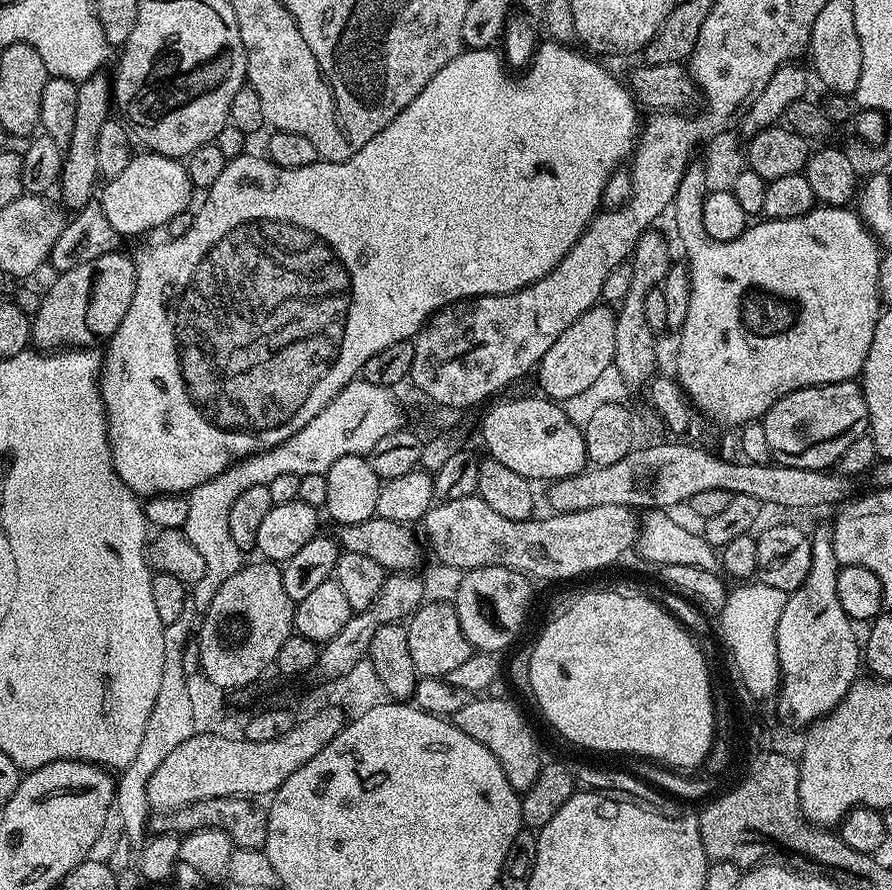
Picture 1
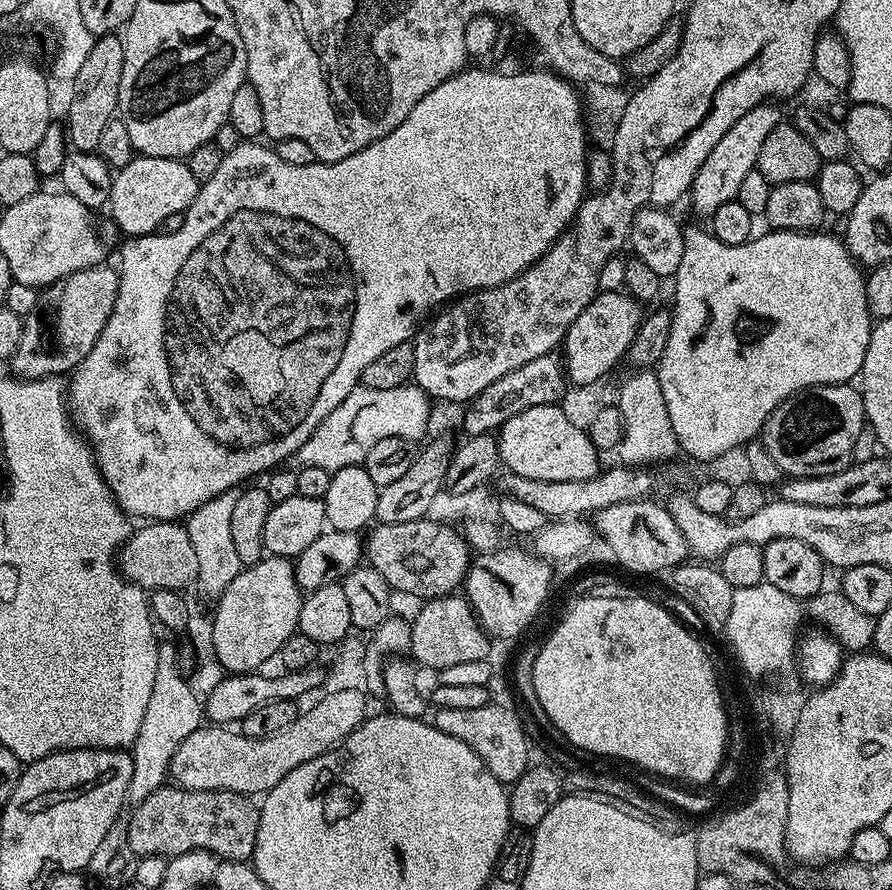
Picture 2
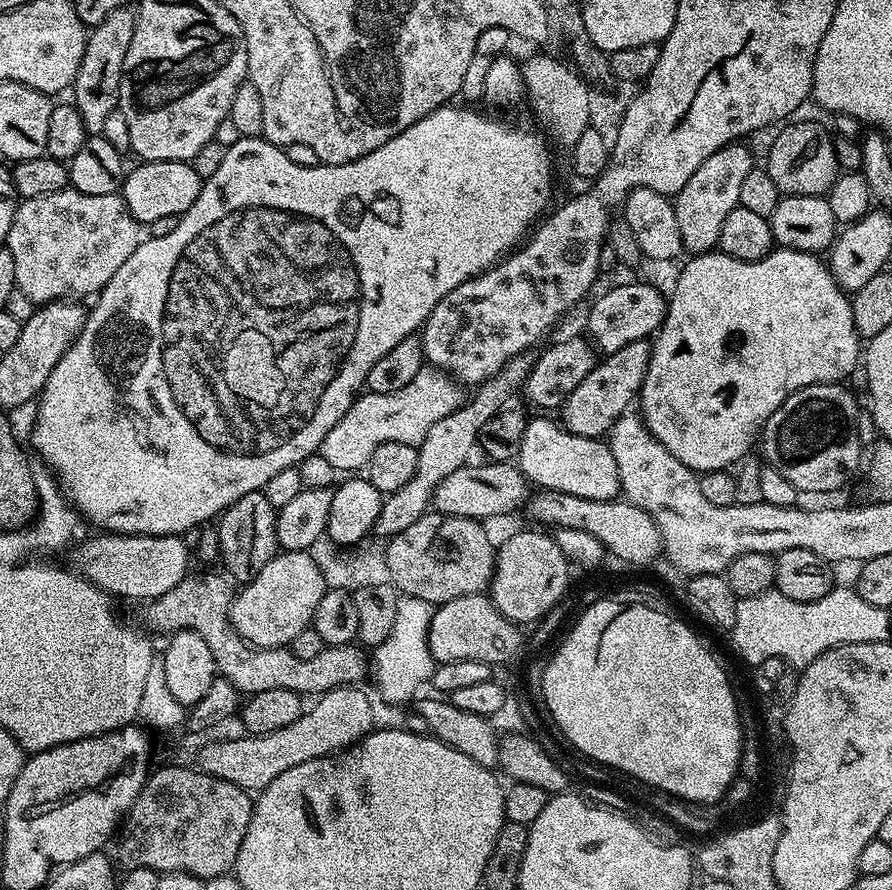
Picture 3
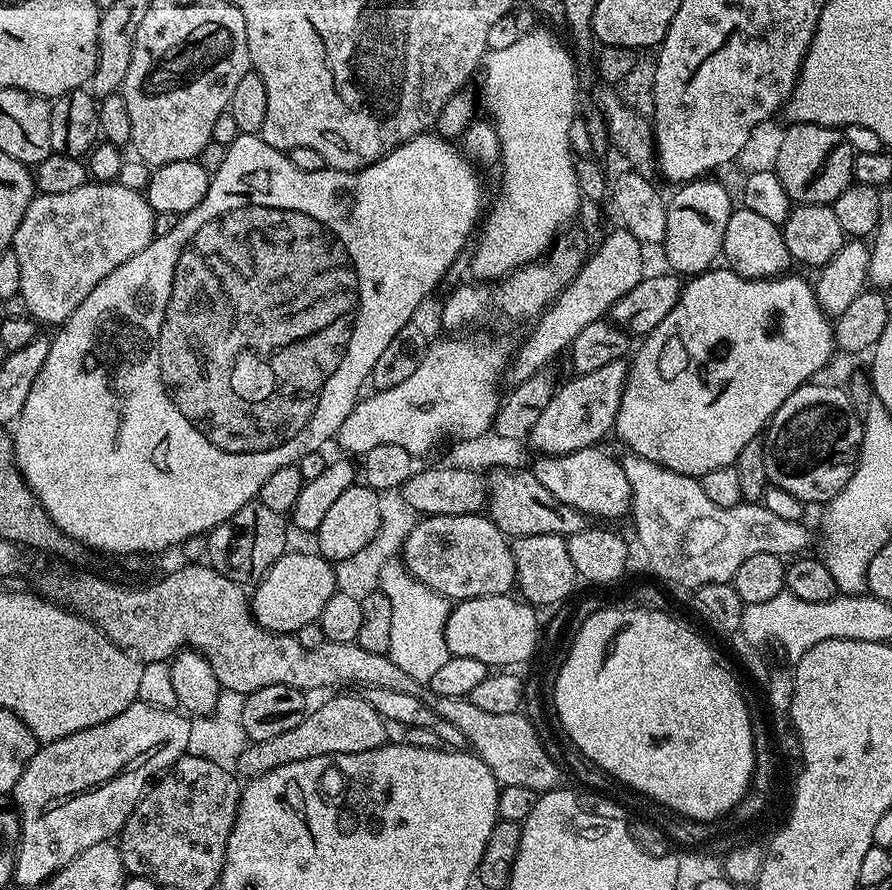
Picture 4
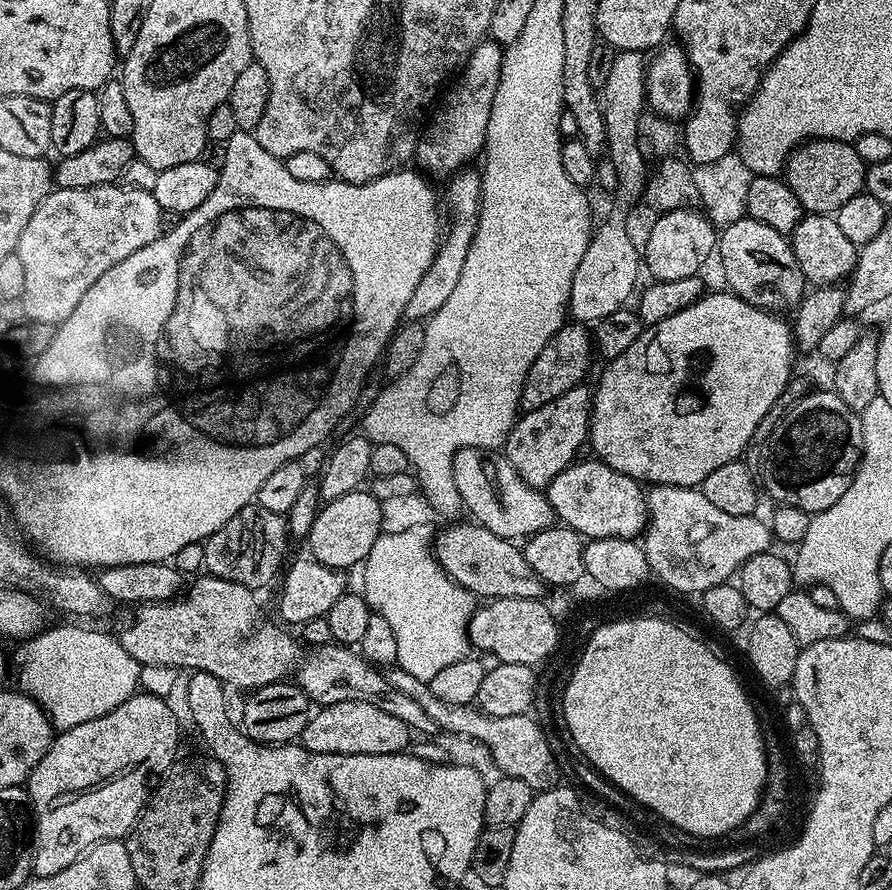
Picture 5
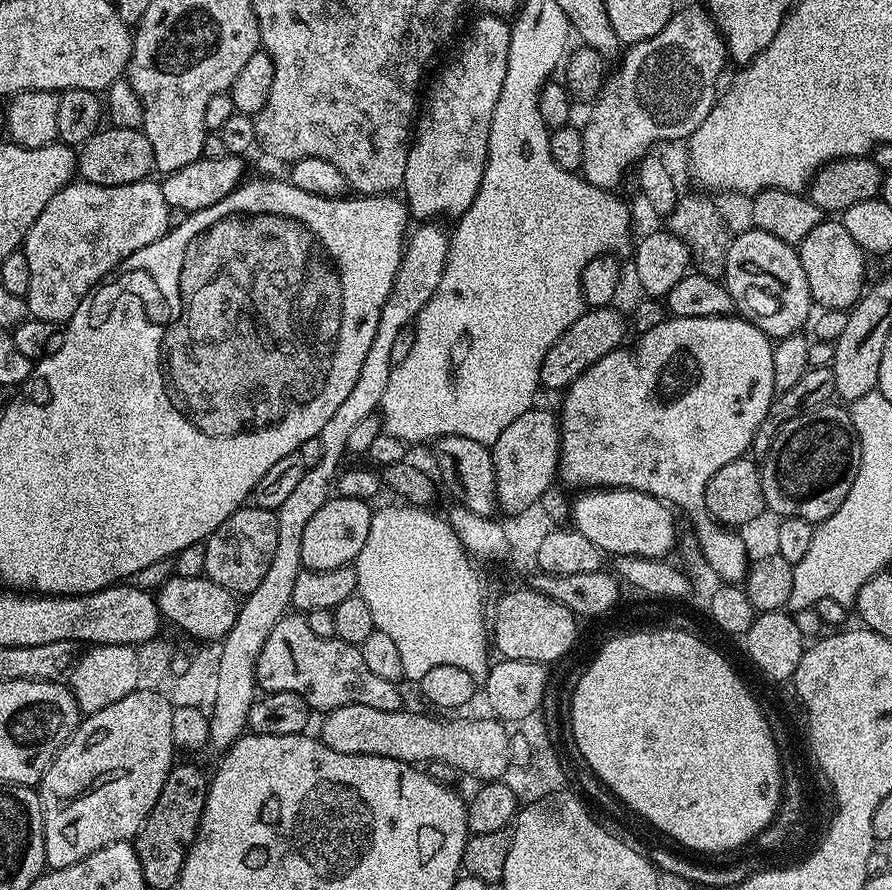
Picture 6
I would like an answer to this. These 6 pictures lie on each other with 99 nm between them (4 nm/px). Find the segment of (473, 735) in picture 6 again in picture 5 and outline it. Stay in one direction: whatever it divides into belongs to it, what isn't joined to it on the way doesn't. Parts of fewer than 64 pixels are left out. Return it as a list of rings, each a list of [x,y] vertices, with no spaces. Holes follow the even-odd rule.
[[[338,702],[323,705],[313,715],[299,743],[318,754],[394,754],[409,747],[408,736],[406,722],[386,714],[386,710],[378,710],[378,706],[370,706],[370,702]]]

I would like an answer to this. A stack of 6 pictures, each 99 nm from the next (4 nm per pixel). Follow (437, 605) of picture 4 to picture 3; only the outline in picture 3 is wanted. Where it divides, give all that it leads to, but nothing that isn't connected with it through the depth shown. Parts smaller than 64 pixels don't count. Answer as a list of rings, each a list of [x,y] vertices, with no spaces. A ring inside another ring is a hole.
[[[401,595],[390,635],[371,653],[370,676],[376,679],[377,694],[388,704],[404,704],[408,699],[411,701],[417,695],[415,692],[431,681],[432,671],[437,666],[428,645],[433,611],[433,605],[427,604],[422,598]]]

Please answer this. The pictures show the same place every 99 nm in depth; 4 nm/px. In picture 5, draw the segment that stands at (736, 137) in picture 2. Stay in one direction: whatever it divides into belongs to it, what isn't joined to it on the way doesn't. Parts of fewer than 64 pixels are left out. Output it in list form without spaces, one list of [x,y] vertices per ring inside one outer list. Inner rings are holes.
[[[695,207],[675,208],[669,212],[661,212],[655,217],[652,229],[648,232],[648,237],[642,242],[642,264],[653,281],[665,280],[671,282],[675,279],[690,278],[701,271],[699,269],[708,260],[708,255],[713,255],[718,244],[718,232],[713,223],[708,219],[703,211],[695,212]]]

